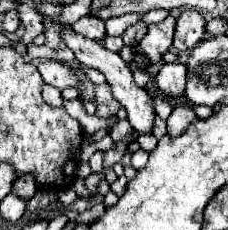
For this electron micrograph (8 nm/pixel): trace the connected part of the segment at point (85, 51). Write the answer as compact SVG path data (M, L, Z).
M62 27L60 31L62 35L62 41L66 43L66 47L70 47L76 55L76 59L88 67L94 67L94 69L100 69L104 75L106 75L106 81L108 85L112 87L112 93L114 97L118 99L118 103L128 111L128 121L132 125L132 129L140 135L148 135L152 133L152 127L154 127L154 119L156 119L156 109L154 109L154 99L142 89L136 85L134 77L132 77L132 71L128 67L128 63L118 55L118 53L112 53L108 49L104 49L102 45L98 45L96 41L90 41L78 33L74 33L74 29L70 27Z

